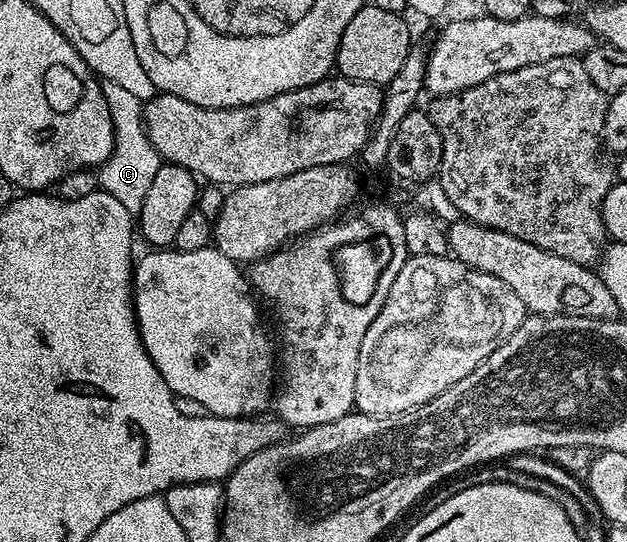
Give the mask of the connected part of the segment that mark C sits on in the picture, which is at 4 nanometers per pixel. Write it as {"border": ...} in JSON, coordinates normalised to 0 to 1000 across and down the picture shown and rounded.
{"border":[[[177,148],[158,151],[161,173],[174,197],[174,212],[180,227],[180,282],[167,301],[158,306],[158,347],[196,376],[209,397],[219,397],[230,378],[230,365],[242,345],[242,334],[258,303],[257,290],[234,253],[231,225],[226,221],[230,190],[217,175],[187,159]]]}

